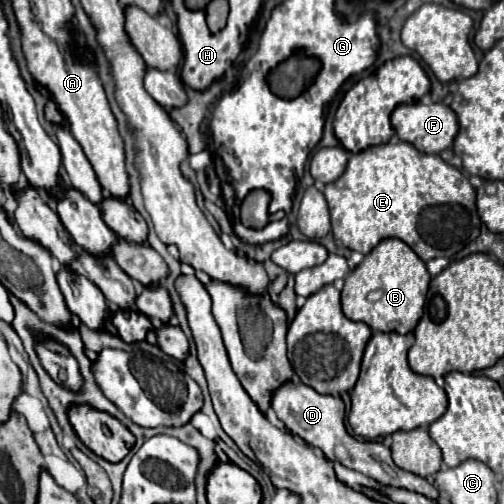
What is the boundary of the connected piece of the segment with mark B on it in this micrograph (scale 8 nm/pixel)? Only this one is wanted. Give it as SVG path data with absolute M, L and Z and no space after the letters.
M384 239L378 243L364 261L346 275L342 289L342 311L352 321L362 321L372 331L396 331L410 333L422 313L426 291L430 283L426 263L400 239Z

